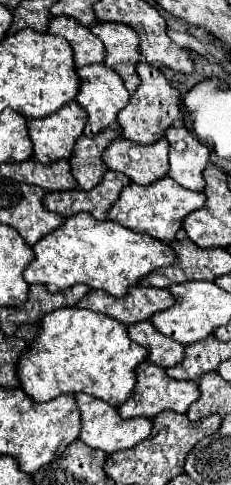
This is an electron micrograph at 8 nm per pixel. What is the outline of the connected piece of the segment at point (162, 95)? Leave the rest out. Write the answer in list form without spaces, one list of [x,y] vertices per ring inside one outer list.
[[[140,63],[136,67],[142,83],[140,87],[132,93],[128,107],[124,107],[118,115],[118,123],[122,127],[122,137],[136,143],[136,145],[152,145],[154,141],[162,139],[166,129],[172,127],[176,121],[182,119],[182,101],[180,101],[180,91],[166,79],[166,75],[150,65],[150,63]]]

